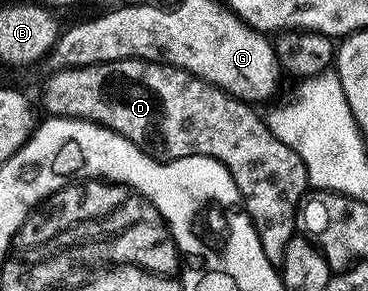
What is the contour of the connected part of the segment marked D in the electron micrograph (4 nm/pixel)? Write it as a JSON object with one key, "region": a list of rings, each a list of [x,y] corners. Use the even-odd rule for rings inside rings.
{"region":[[[118,59],[88,67],[66,67],[63,71],[51,71],[43,87],[43,107],[51,117],[87,119],[110,131],[124,135],[148,155],[164,161],[180,159],[182,155],[213,157],[229,169],[237,185],[243,205],[257,229],[261,249],[273,264],[280,264],[285,257],[285,245],[297,233],[297,216],[308,194],[309,186],[305,165],[301,157],[268,129],[264,116],[258,115],[252,104],[234,99],[220,87],[206,83],[198,75],[190,75],[170,63],[151,63],[147,59]]]}

